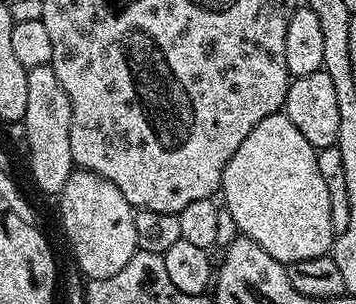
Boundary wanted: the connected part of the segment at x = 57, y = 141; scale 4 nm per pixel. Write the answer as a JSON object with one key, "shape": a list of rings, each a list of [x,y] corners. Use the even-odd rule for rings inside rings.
{"shape":[[[36,66],[27,71],[27,112],[23,119],[25,126],[25,142],[29,145],[29,170],[33,173],[33,182],[45,194],[60,195],[61,189],[74,172],[71,156],[71,100],[67,100],[67,92],[63,92],[63,84],[59,84],[59,76],[55,76],[52,66]]]}

